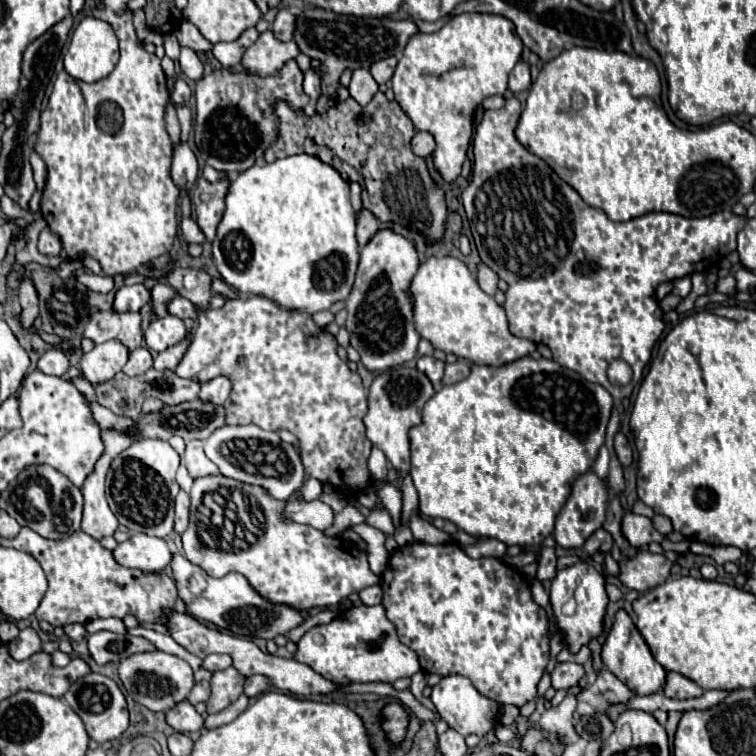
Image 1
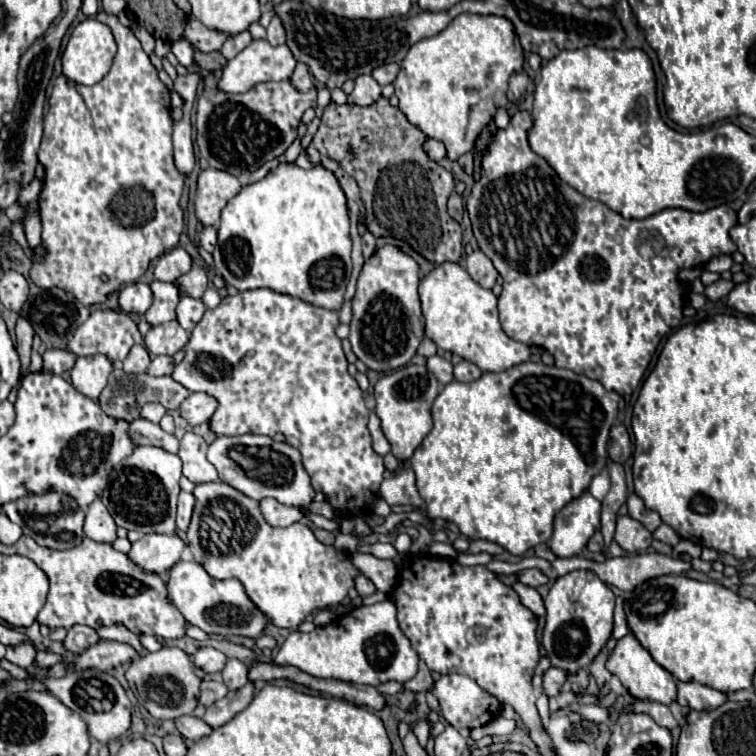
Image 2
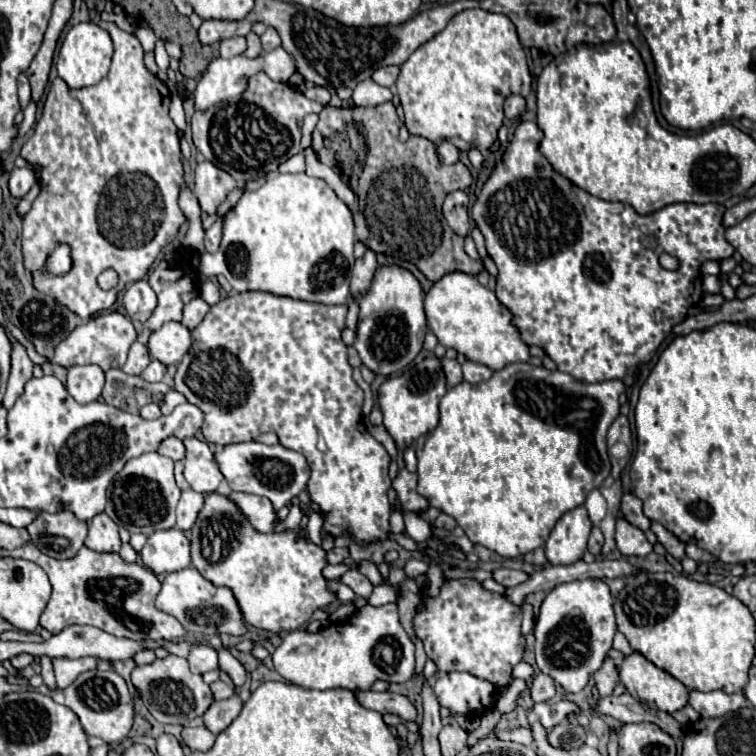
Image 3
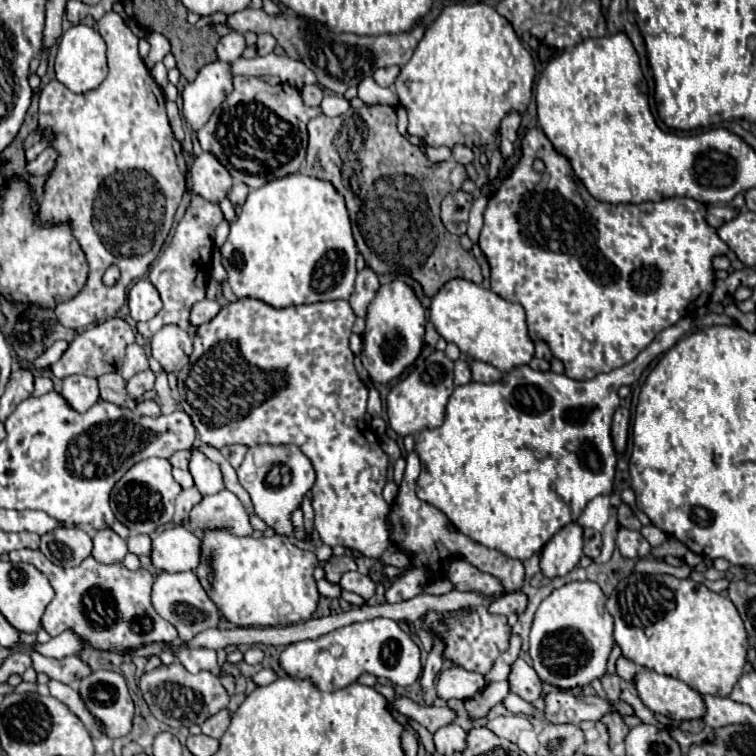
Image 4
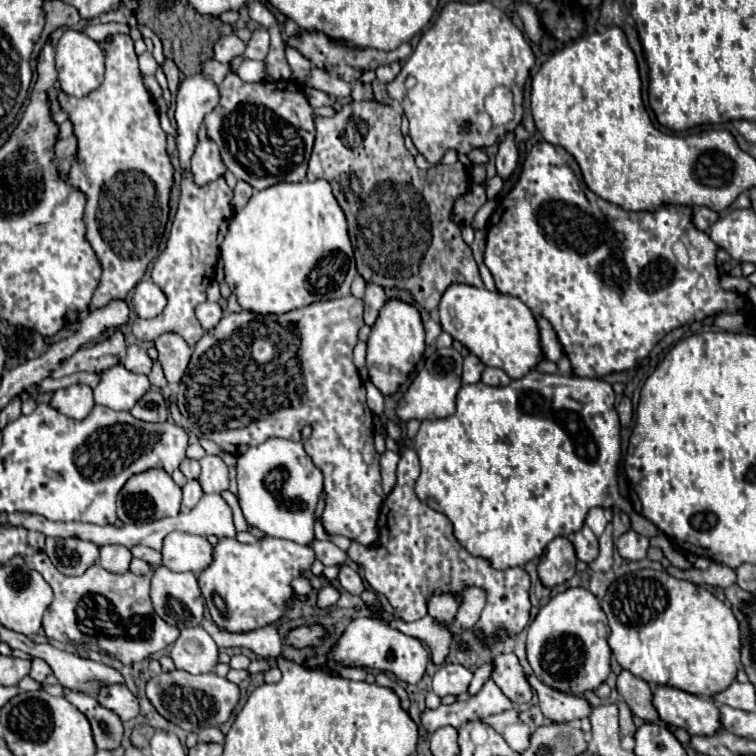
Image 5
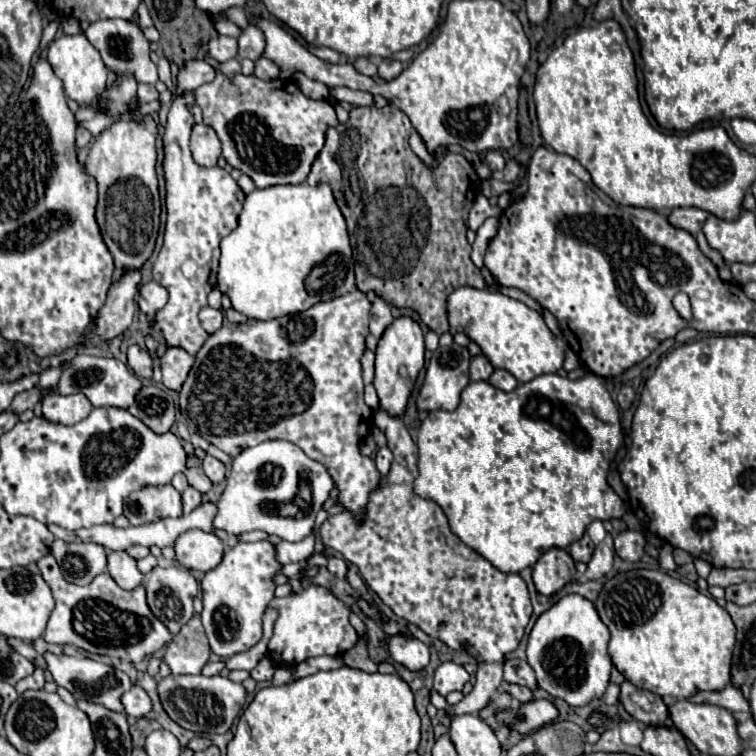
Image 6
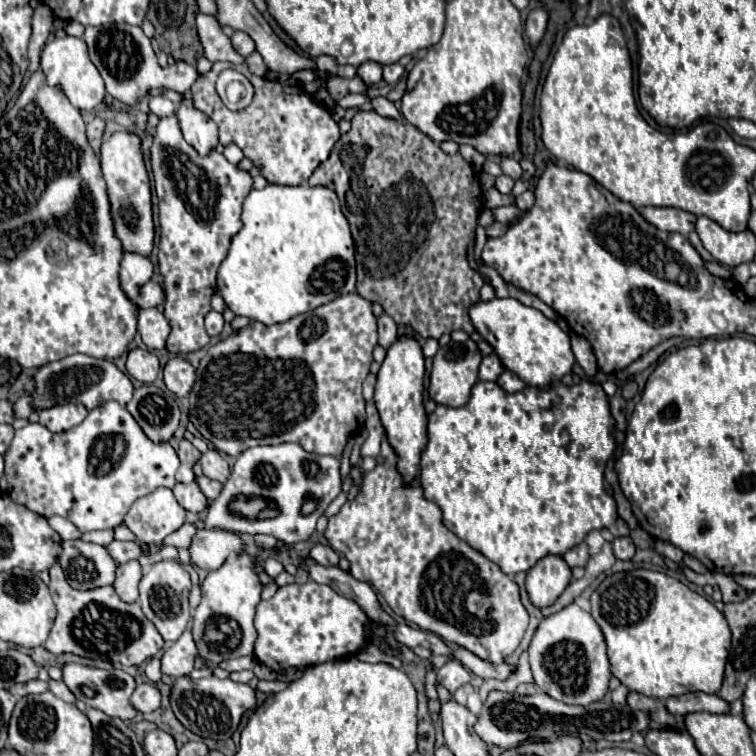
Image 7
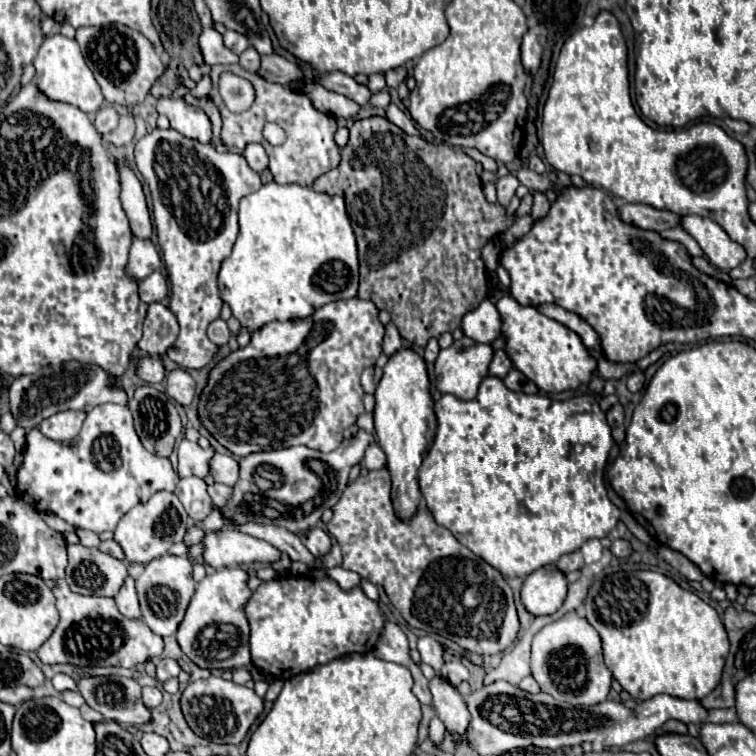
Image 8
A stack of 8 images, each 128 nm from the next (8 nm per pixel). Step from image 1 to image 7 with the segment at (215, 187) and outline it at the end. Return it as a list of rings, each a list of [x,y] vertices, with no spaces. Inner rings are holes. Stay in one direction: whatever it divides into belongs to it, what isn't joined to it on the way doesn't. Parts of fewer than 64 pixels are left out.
[[[182,104],[176,116],[180,120],[186,142],[196,148],[200,156],[206,156],[218,146],[218,128],[204,112],[196,110],[192,104]]]

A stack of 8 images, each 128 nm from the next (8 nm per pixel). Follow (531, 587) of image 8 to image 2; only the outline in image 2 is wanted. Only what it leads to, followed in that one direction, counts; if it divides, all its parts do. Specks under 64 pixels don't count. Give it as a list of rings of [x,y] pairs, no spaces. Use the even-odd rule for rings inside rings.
[[[586,490],[582,496],[568,502],[556,514],[550,548],[560,558],[576,556],[598,528],[600,528],[600,502]]]

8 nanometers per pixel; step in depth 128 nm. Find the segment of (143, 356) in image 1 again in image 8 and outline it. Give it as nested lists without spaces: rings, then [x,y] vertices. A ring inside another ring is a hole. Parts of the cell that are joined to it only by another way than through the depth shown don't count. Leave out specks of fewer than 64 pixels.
[[[144,356],[138,360],[136,364],[136,374],[140,380],[148,382],[148,384],[156,384],[156,382],[162,382],[164,380],[164,366],[158,358],[150,358],[150,356]]]

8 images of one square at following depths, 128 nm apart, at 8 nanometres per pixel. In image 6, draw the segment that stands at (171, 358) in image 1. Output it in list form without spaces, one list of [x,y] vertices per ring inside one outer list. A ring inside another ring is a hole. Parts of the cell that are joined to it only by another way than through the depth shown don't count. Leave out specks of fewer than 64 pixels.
[[[76,354],[72,360],[72,366],[62,372],[58,392],[60,394],[76,394],[84,392],[92,406],[116,406],[116,408],[128,408],[134,404],[136,394],[142,388],[142,382],[116,358],[96,358],[88,354]]]

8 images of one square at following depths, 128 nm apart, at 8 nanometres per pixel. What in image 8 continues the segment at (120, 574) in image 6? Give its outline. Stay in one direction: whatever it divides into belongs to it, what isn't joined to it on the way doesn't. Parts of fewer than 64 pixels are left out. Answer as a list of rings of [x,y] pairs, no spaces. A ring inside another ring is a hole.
[[[128,576],[128,580],[124,580],[120,592],[114,596],[118,610],[126,616],[126,618],[140,618],[140,606],[138,606],[138,596],[136,596],[136,588],[134,588],[134,578]]]

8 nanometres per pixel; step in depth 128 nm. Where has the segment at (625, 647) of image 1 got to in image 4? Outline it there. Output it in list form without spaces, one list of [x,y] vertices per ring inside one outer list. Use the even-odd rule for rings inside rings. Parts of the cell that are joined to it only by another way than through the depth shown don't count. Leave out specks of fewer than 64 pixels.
[[[640,668],[636,672],[634,688],[642,704],[656,714],[664,714],[674,720],[696,720],[706,712],[704,700],[696,690],[650,668]]]

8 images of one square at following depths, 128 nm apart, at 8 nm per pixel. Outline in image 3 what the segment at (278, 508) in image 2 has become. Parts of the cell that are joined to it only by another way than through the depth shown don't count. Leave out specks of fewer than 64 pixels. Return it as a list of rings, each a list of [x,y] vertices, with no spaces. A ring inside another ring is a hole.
[[[232,492],[230,498],[240,506],[240,510],[248,516],[248,520],[258,532],[272,532],[280,524],[278,514],[272,508],[272,502],[268,498],[240,494],[240,492]]]

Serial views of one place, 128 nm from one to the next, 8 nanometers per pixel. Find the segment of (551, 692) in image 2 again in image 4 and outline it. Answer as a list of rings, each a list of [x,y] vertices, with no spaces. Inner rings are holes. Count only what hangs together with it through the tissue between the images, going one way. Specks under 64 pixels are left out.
[[[518,658],[516,664],[512,666],[508,680],[510,680],[510,690],[528,702],[536,702],[538,698],[544,696],[542,680],[538,678],[536,670],[530,664],[526,664],[522,658]]]

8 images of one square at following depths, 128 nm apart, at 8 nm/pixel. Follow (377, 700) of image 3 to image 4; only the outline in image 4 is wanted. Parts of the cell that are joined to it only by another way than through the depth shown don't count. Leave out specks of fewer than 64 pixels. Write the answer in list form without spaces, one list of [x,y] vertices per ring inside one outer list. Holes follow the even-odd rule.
[[[394,696],[394,700],[388,704],[388,708],[396,708],[400,714],[404,714],[406,718],[412,718],[416,722],[420,722],[422,726],[426,726],[430,732],[436,732],[440,726],[450,724],[456,714],[450,708],[436,708],[436,706],[420,706],[416,702],[412,702],[406,696]]]

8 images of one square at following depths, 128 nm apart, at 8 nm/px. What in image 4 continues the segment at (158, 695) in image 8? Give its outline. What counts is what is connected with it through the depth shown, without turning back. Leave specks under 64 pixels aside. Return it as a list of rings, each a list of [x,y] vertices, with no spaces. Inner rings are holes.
[[[110,670],[92,672],[90,676],[80,680],[78,692],[80,692],[80,698],[84,700],[88,712],[92,712],[92,716],[96,716],[96,720],[100,720],[100,726],[104,728],[104,734],[108,738],[122,738],[132,730],[134,702],[130,698],[130,692],[126,688],[126,682],[124,682],[122,674],[110,672]]]

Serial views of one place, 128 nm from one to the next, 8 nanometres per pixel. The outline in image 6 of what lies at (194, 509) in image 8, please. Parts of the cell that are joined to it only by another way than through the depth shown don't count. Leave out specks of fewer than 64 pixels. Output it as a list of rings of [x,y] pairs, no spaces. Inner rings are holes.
[[[188,486],[182,492],[182,504],[184,504],[184,514],[188,514],[188,512],[192,512],[194,508],[198,508],[202,504],[202,494],[196,488]]]

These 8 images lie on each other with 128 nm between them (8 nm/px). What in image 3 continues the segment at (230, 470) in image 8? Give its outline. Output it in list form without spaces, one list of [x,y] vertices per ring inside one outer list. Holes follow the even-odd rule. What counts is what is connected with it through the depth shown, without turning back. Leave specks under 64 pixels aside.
[[[188,438],[184,440],[186,456],[184,456],[184,478],[186,482],[202,494],[216,492],[220,482],[224,480],[222,472],[214,464],[214,454],[204,440]]]

